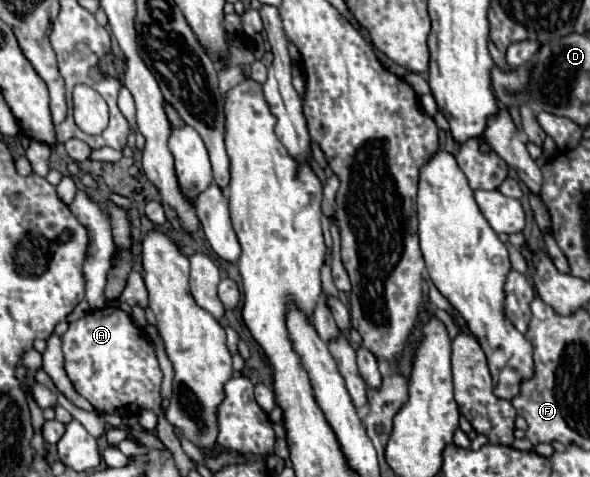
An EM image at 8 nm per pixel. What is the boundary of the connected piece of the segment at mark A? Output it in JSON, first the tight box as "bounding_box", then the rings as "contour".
{"bounding_box":[62,306,162,416],"contour":[[[106,306],[72,322],[62,336],[62,352],[74,388],[100,414],[136,416],[142,410],[160,410],[162,370],[144,330],[124,310]]]}

